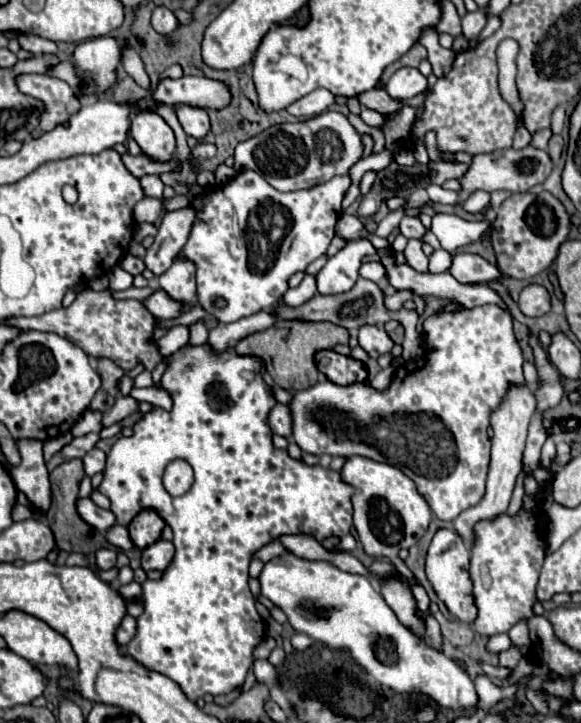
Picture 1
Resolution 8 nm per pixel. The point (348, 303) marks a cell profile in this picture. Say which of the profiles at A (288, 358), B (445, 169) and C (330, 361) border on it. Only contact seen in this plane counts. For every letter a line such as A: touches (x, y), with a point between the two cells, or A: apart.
A: touches (316, 322)
B: apart
C: apart

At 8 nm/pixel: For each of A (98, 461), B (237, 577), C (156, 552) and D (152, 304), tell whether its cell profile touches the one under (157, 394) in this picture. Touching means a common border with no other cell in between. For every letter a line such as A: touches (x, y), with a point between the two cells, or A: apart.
A: apart
B: touches (170, 399)
C: apart
D: apart

